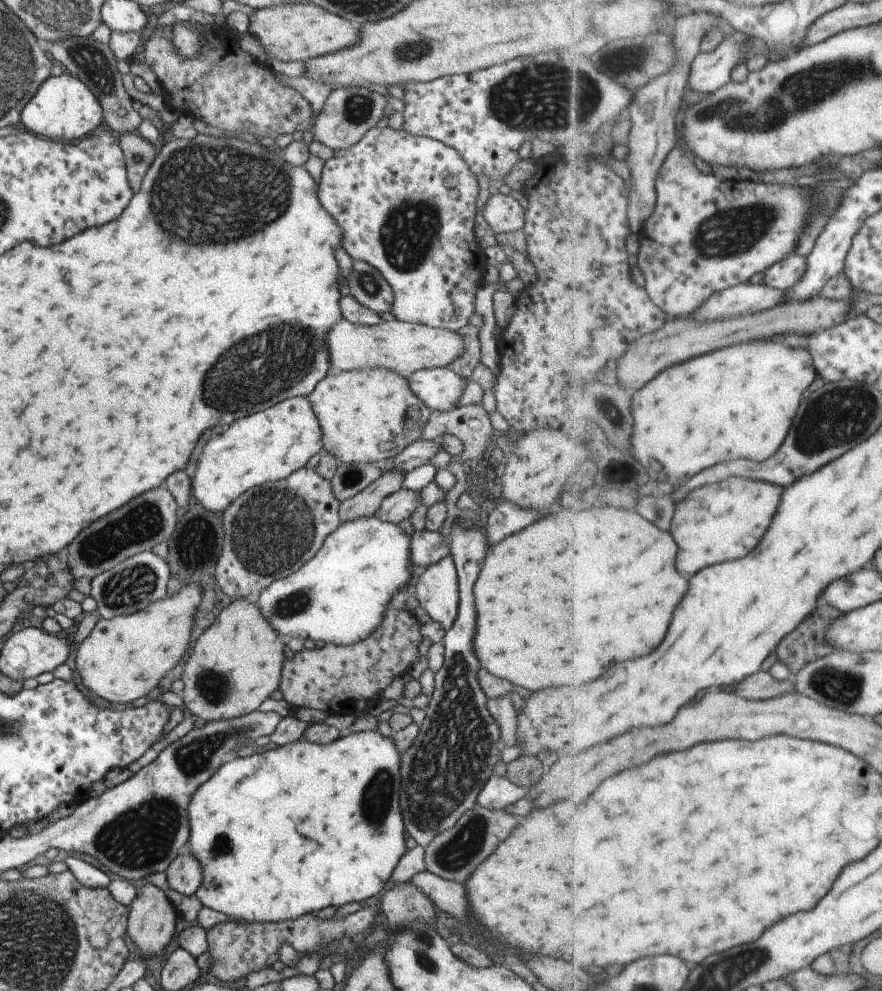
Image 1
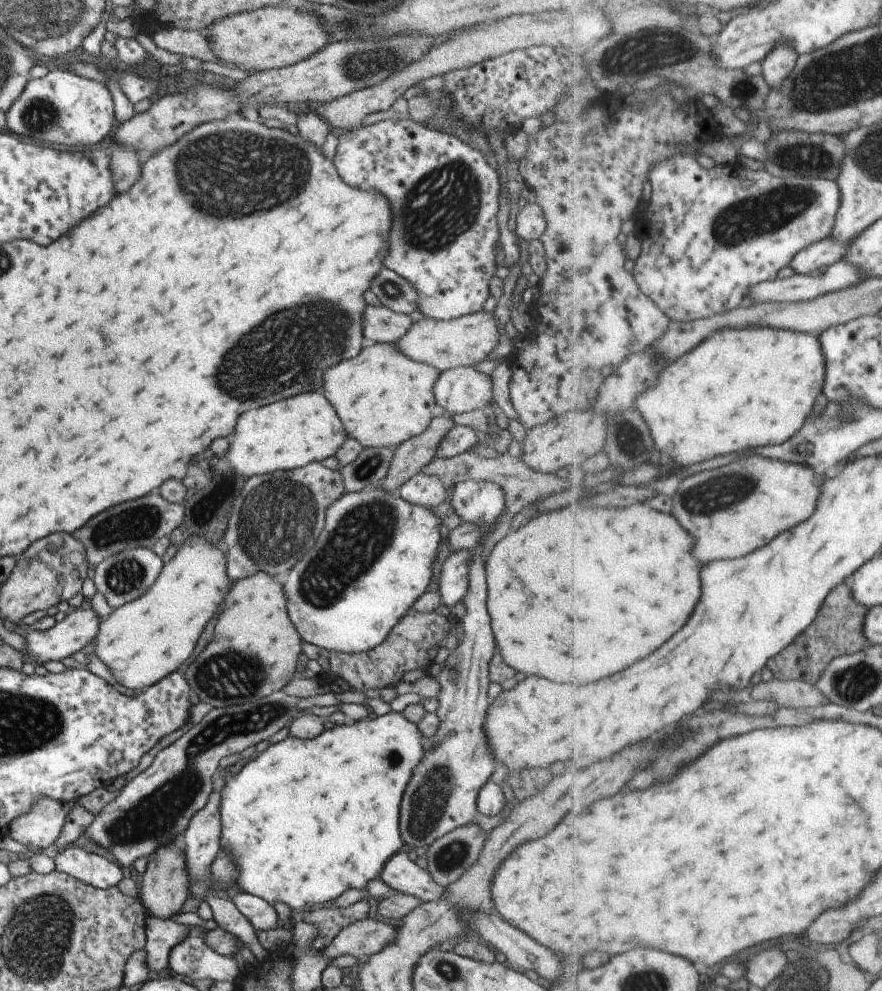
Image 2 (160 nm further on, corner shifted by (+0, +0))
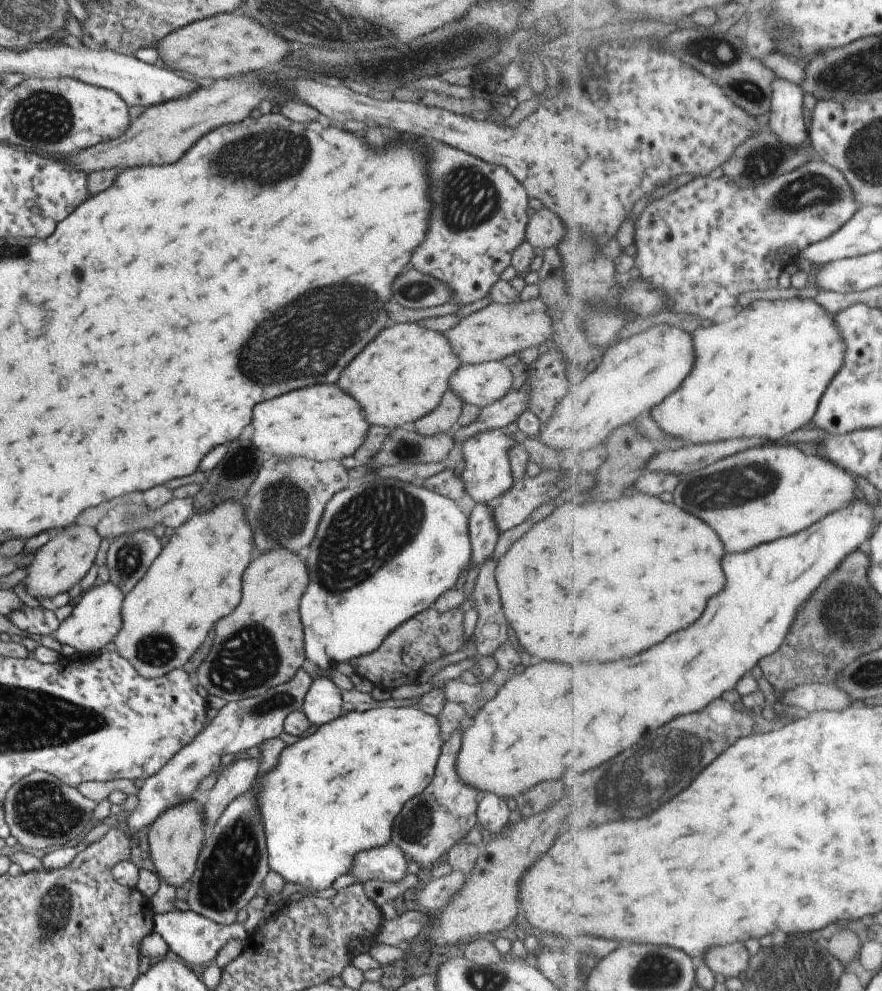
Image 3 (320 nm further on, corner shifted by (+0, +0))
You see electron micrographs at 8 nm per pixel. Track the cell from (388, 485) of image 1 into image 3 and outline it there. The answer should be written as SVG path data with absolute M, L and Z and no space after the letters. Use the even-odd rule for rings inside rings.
M448 388L442 394L439 404L431 412L418 418L410 427L425 436L431 436L438 432L451 432L455 428L463 405L462 399Z

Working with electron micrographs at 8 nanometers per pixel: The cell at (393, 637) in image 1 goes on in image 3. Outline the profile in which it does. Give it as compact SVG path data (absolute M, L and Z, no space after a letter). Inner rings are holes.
M431 606L396 626L373 652L352 658L348 663L355 674L366 678L375 687L392 690L403 684L414 683L425 664L463 646L462 618L463 612L459 607L439 613Z

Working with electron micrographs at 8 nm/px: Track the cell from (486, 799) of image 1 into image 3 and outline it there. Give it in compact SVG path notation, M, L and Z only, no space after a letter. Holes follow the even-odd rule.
M483 793L477 798L476 819L486 836L499 835L508 827L509 810L496 794Z

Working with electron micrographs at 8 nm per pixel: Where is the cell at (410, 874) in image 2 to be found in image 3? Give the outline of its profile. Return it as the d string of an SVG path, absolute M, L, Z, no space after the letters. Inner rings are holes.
M389 840L387 844L353 855L348 874L359 884L367 880L395 882L405 876L407 861L402 850Z

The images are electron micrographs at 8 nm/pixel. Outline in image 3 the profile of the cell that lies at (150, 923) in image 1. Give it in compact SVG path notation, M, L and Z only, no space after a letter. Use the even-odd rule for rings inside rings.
M204 794L194 795L189 799L165 809L162 814L149 825L147 846L149 858L152 860L154 873L159 881L163 879L174 889L189 879L195 870L196 860L207 832L204 826L203 806Z

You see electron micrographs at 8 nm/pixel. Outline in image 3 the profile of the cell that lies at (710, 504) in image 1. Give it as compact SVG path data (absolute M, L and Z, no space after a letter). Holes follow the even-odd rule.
M766 445L723 458L702 470L683 475L674 491L679 508L717 528L729 552L747 552L781 536L799 534L827 514L857 500L855 473L794 446Z

